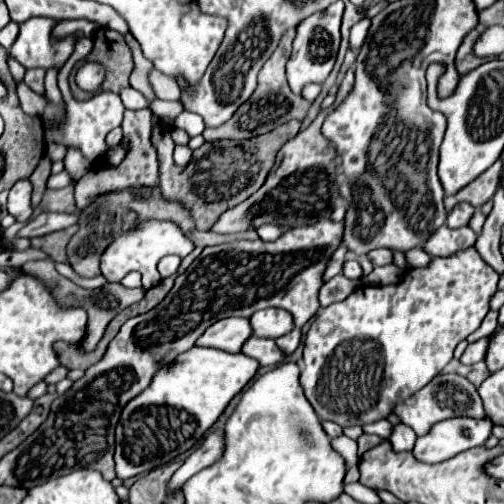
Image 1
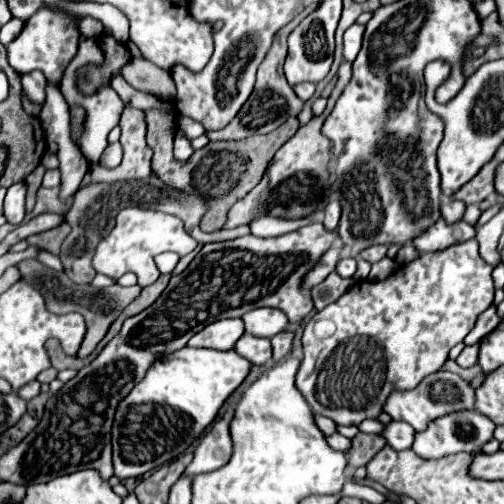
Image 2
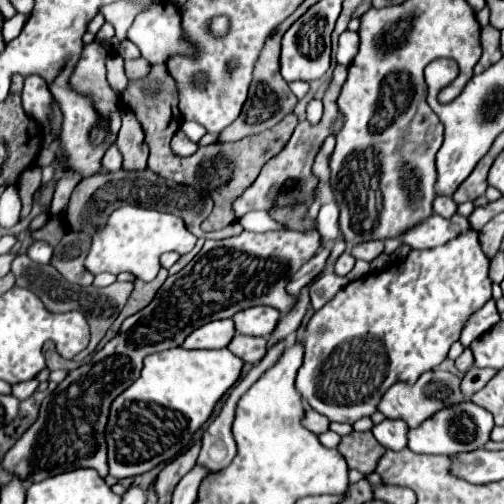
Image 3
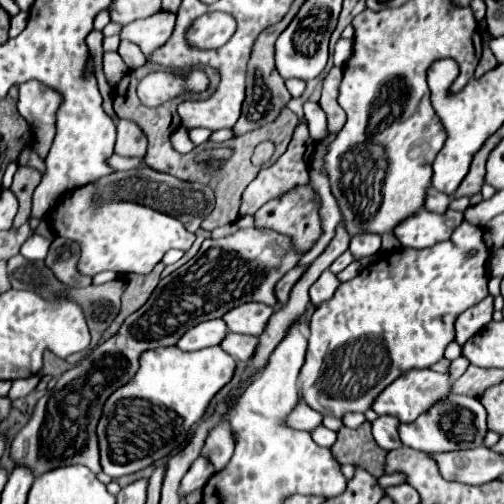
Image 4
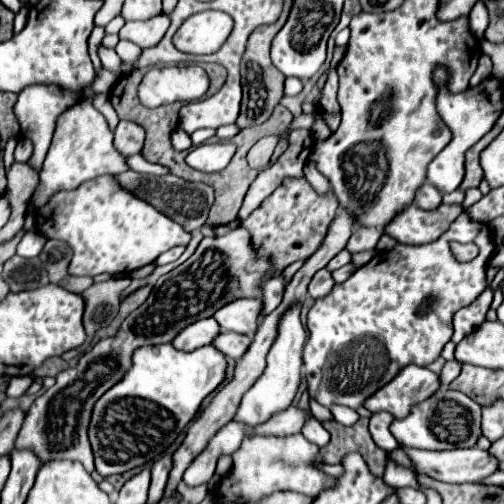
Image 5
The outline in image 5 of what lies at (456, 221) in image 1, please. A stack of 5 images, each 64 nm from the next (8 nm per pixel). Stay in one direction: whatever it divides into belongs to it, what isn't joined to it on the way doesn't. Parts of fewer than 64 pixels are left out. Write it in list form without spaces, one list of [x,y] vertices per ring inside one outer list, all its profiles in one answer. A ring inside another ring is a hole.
[[[424,184],[420,188],[420,192],[416,194],[416,206],[424,208],[424,210],[434,210],[442,204],[442,194],[432,186],[432,184]]]

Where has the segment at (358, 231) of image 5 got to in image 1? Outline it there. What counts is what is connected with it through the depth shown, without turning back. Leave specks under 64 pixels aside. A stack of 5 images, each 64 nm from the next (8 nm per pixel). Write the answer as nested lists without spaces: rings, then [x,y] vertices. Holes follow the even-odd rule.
[[[376,248],[376,250],[368,252],[368,258],[374,262],[374,266],[386,266],[386,264],[394,264],[392,250],[388,250],[388,248]]]

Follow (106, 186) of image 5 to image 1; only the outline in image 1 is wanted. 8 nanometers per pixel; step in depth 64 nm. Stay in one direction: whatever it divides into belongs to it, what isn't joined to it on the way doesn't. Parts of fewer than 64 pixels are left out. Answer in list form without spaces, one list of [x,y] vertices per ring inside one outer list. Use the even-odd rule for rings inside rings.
[[[134,212],[124,216],[126,232],[118,240],[114,240],[108,246],[108,250],[104,252],[104,256],[102,256],[102,274],[104,274],[104,278],[108,282],[120,282],[128,272],[138,270],[142,274],[142,284],[148,290],[148,288],[156,286],[162,280],[162,276],[158,272],[158,262],[164,256],[170,256],[170,254],[178,254],[180,258],[184,258],[194,250],[194,244],[172,222],[148,220],[148,222],[142,222],[136,230],[130,230],[134,226],[134,222],[136,222],[136,214]]]

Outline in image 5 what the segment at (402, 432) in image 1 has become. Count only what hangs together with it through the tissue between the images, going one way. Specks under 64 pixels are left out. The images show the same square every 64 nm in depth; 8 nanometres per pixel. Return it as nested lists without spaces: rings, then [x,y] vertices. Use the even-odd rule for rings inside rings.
[[[378,412],[378,414],[372,414],[372,418],[370,418],[370,434],[372,434],[374,442],[386,452],[392,452],[394,448],[400,446],[398,440],[390,432],[392,422],[394,422],[394,416],[388,412]]]

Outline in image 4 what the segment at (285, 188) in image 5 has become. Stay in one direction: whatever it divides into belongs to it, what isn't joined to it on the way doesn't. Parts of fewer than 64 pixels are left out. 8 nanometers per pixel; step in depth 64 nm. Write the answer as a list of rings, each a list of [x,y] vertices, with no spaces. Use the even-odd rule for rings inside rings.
[[[296,188],[280,196],[280,200],[260,208],[260,212],[254,216],[260,230],[272,228],[276,232],[288,234],[292,240],[296,240],[296,244],[300,244],[300,248],[310,250],[322,234],[312,188]]]

